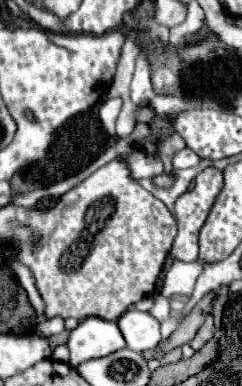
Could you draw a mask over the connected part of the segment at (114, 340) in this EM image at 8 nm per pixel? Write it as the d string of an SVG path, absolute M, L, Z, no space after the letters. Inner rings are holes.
M86 317L80 325L70 333L70 367L78 367L80 363L96 357L110 355L118 349L124 349L124 337L120 335L118 323L106 321L100 317Z

